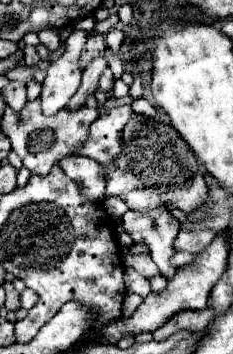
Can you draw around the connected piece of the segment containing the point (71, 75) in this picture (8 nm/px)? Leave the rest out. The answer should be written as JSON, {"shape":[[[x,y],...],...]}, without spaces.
{"shape":[[[73,30],[69,40],[65,42],[67,52],[55,60],[47,76],[43,80],[41,90],[41,108],[43,114],[57,114],[65,108],[67,100],[77,92],[81,84],[81,70],[79,70],[79,54],[87,42],[89,34],[85,30]]]}

